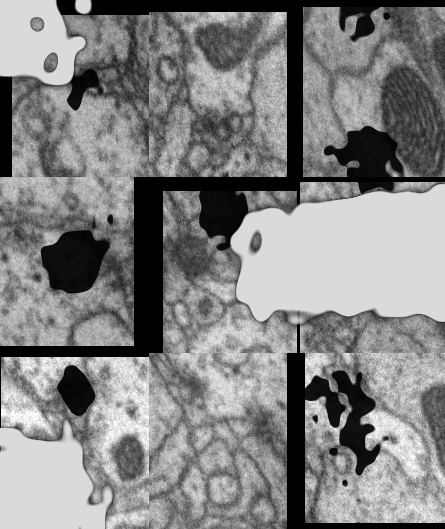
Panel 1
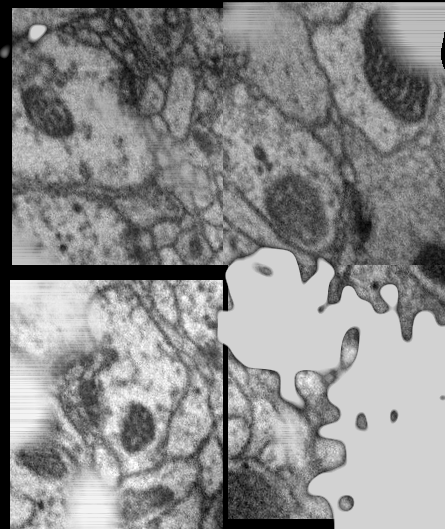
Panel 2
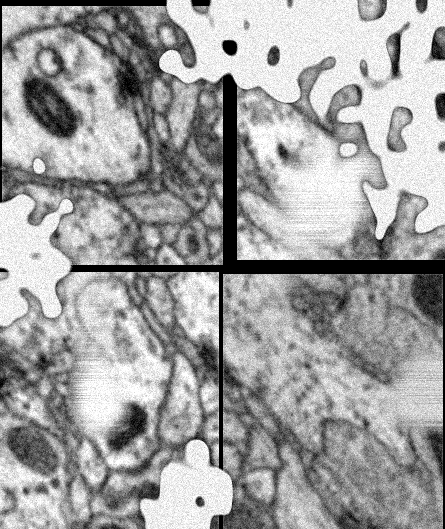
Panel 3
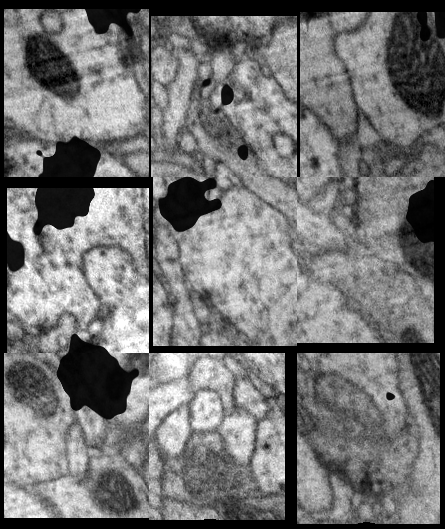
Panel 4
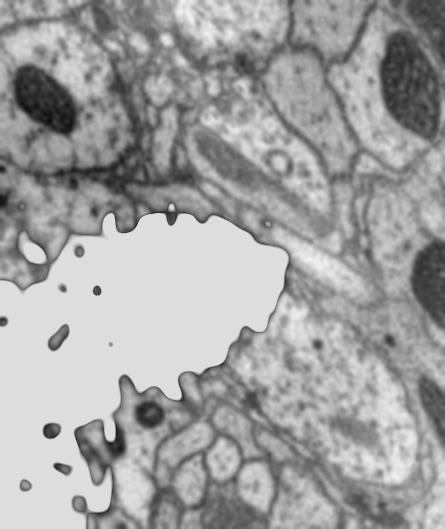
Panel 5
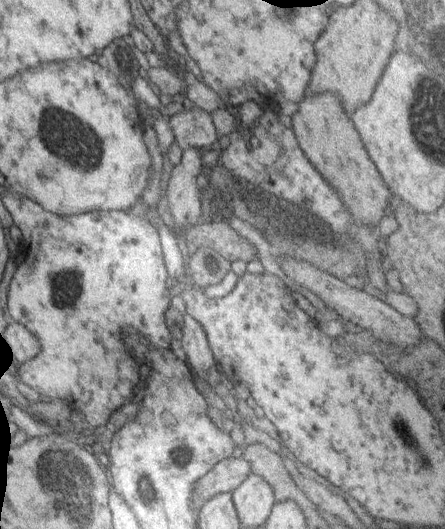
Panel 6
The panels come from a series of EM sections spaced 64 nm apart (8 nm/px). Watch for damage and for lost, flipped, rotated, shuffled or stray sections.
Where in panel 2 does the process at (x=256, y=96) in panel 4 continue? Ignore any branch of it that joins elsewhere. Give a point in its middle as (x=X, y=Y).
(x=282, y=169)

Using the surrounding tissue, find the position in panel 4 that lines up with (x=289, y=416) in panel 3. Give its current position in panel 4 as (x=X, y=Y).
(x=273, y=363)

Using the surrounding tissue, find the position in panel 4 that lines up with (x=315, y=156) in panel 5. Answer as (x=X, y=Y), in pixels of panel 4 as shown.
(x=319, y=133)

